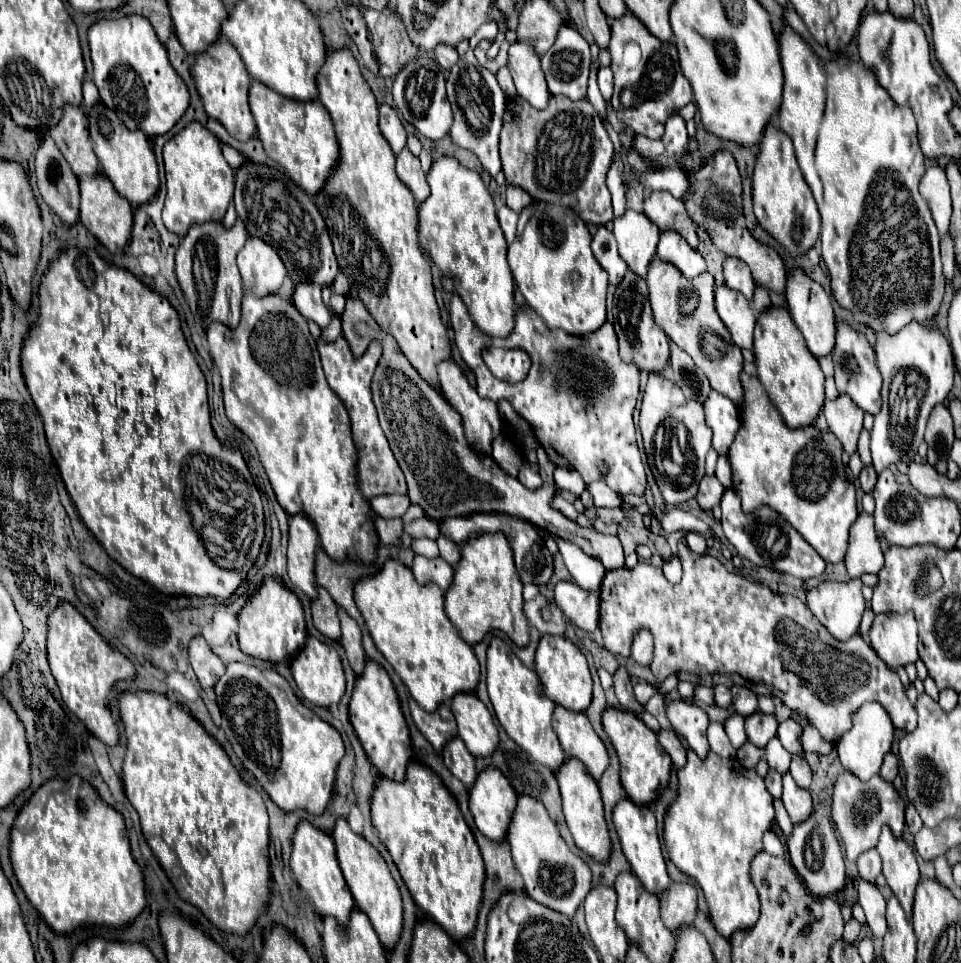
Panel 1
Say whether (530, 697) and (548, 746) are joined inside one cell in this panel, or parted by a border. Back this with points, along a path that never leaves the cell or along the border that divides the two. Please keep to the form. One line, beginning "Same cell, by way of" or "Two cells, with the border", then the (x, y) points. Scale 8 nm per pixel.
Same cell, by way of (533, 748)

